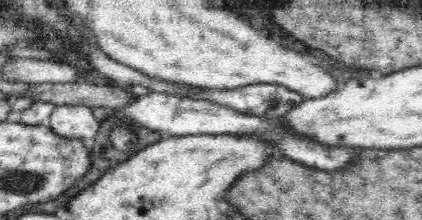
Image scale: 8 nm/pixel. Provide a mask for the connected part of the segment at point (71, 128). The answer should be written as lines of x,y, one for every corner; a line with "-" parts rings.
60,104
54,108
49,128
64,138
82,139
84,146
92,150
100,123
92,109
85,105

